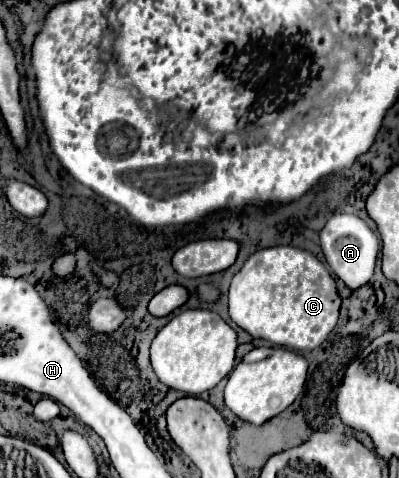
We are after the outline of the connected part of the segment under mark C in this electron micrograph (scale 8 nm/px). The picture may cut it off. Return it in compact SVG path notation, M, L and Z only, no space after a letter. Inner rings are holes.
M278 245L256 251L248 257L244 267L232 277L230 283L230 319L250 333L254 339L266 339L272 345L296 349L296 351L312 351L316 349L328 333L336 327L340 315L340 295L336 291L336 283L328 269L306 249L292 247L292 245Z

